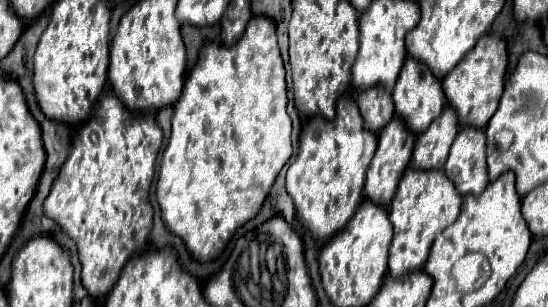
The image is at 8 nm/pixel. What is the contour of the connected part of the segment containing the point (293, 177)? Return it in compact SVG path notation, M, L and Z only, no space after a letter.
M351 95L339 97L337 117L333 121L317 115L307 121L301 133L299 153L287 171L287 193L295 203L299 221L315 239L331 239L351 219L363 199L365 167L369 167L375 149L377 137L365 129Z

